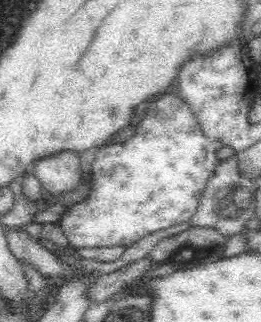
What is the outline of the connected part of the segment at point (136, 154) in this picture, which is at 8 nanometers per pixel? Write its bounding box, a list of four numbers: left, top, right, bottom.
[58,93,220,248]

